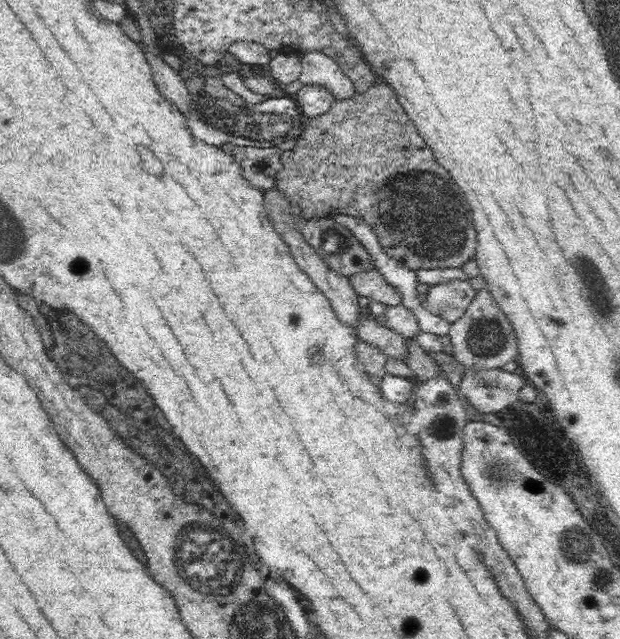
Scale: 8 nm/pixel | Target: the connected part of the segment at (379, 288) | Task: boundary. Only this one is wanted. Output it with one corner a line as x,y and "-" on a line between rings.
376,269
360,270
349,276
349,282
359,296
366,296
371,302
383,302
389,306
400,304
401,295
382,277

